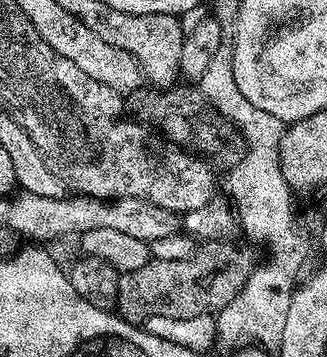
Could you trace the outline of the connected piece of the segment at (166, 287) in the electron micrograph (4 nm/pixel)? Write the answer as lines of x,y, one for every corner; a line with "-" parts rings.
224,238
208,239
206,242
200,243
198,247
196,247
195,253
191,257
185,258
184,261
161,261
152,259
151,263
141,266
141,270
122,273
119,277
119,295
117,297
117,305
119,304
118,315
122,317
122,319
132,322
143,322
151,315
164,315
165,318
189,319
190,316
195,316
199,313
218,313
219,309
224,308
229,302
233,302
233,298
245,286
249,274
257,267
257,260
255,260
254,254
251,253
249,249
238,248
237,245
230,244
229,241
223,239

